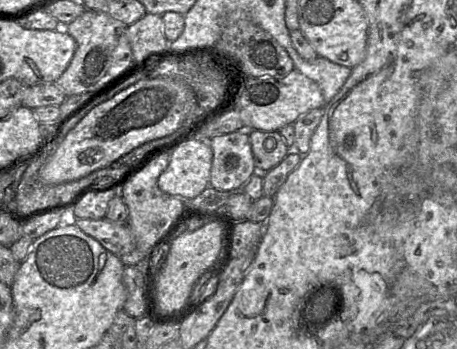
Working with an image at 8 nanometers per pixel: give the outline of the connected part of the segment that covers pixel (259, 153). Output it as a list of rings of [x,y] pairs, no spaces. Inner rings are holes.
[[[249,131],[249,140],[256,169],[266,173],[289,153],[290,149],[279,131]]]

